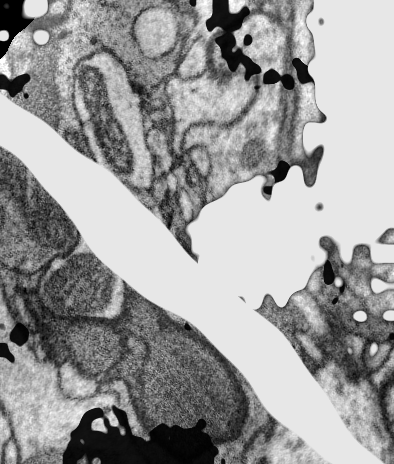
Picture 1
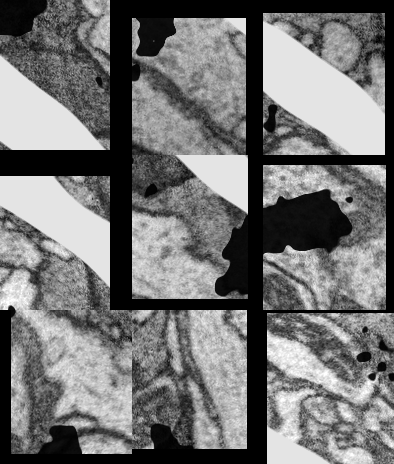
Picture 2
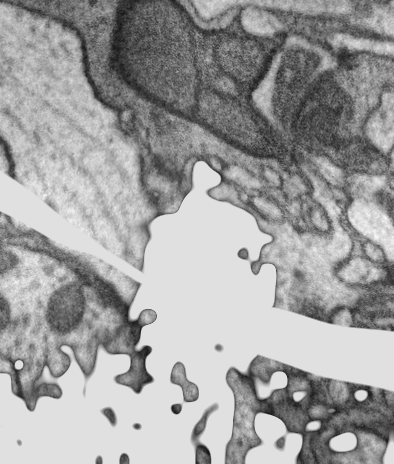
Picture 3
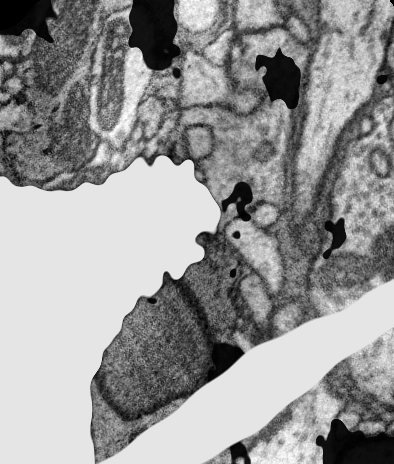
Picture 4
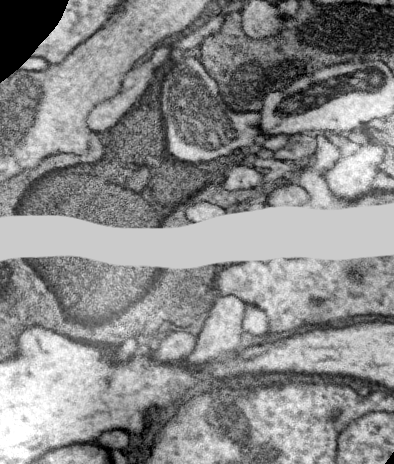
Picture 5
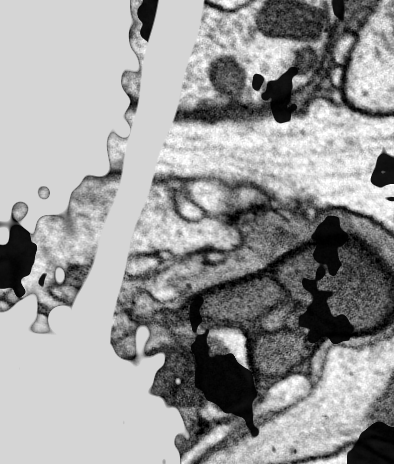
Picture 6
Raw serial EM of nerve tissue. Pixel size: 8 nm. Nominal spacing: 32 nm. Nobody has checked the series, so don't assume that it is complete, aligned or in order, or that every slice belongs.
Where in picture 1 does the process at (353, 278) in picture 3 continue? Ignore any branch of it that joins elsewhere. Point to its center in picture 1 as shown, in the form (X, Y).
(190, 102)

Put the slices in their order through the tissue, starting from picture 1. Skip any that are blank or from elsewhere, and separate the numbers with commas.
1, 4, 5, 2, 6, 3

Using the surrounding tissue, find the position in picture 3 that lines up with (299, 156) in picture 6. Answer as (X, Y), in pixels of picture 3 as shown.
(86, 170)

